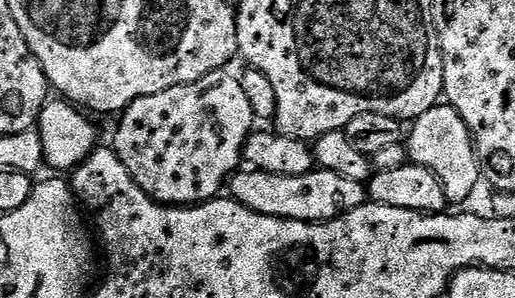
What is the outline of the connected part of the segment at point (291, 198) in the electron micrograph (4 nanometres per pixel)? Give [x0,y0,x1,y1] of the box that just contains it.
[230,168,366,222]

